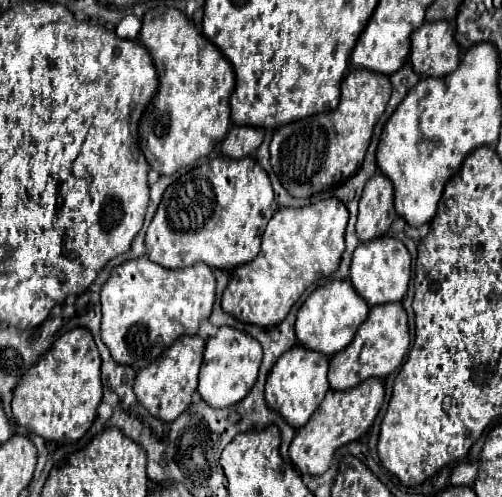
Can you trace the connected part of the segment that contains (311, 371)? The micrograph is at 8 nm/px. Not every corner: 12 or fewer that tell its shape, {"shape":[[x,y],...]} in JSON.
{"shape":[[296,345],[274,363],[266,403],[294,429],[330,389],[328,357]]}

